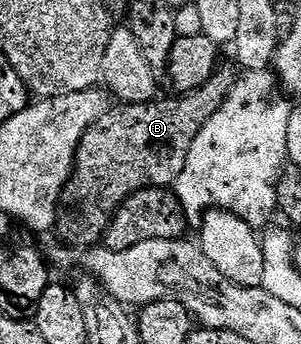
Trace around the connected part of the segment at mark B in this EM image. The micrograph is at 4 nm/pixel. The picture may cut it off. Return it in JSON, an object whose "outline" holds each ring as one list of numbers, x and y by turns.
{"outline":[[220,64,211,79,195,92,175,95,173,99,160,98,148,103,124,104,120,108,122,111,110,110,84,133,77,148,74,173,67,177,67,182,57,193,60,210,69,211,69,217,77,228,69,237,71,242,87,248,96,246,104,238,115,211,131,194,143,189,174,186,185,167,193,141,205,123,219,111,238,79,238,70,232,67]]}

